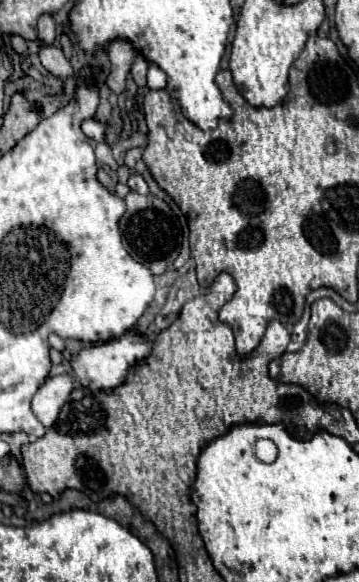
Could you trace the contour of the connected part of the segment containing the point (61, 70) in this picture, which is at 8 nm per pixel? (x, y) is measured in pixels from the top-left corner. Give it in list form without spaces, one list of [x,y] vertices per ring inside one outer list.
[[[55,47],[55,49],[39,49],[39,58],[42,60],[42,66],[56,78],[72,78],[74,72],[72,72],[72,66],[70,62],[64,58],[64,53],[61,48]]]

